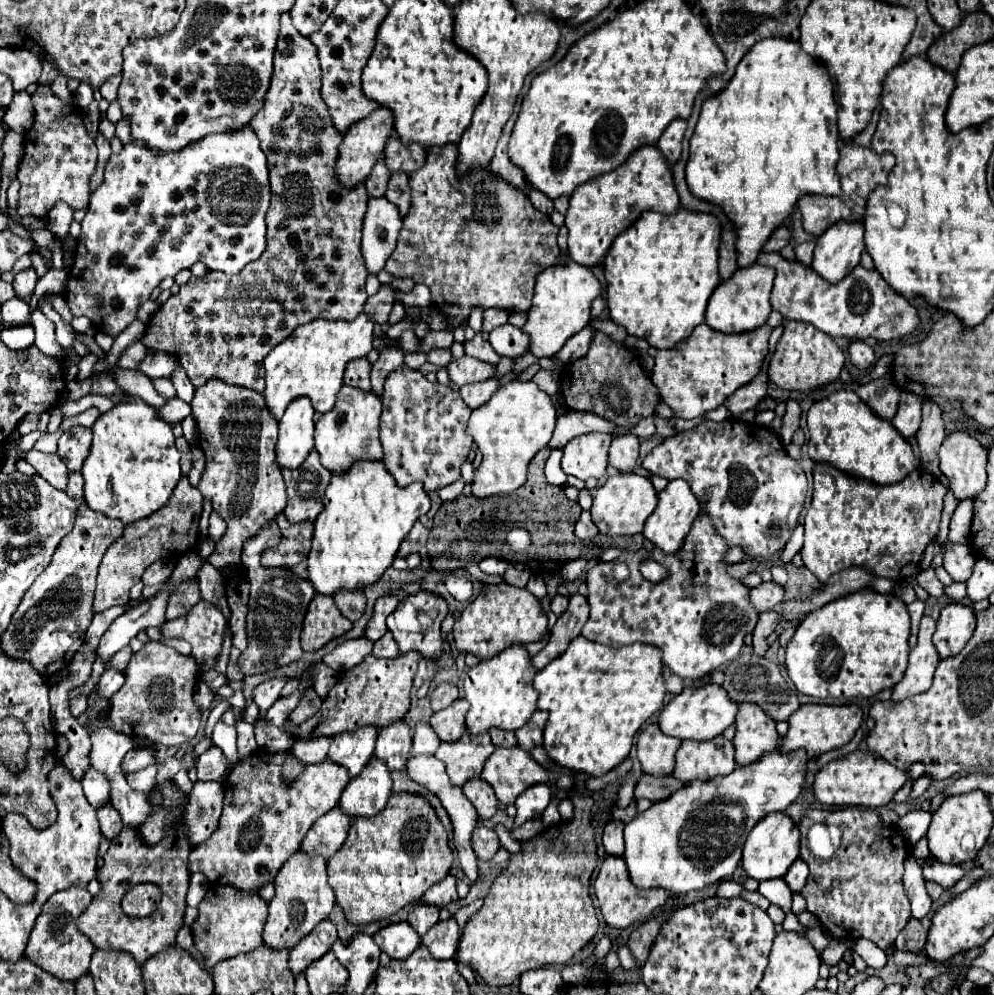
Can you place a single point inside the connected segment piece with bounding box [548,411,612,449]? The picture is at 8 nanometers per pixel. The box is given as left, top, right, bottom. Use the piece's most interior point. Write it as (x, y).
(571, 424)

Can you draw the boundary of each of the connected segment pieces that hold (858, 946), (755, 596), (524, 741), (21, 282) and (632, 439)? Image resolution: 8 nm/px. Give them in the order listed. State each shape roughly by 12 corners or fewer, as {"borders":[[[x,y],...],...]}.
{"borders":[[[858,939],[854,951],[872,969],[884,969],[888,957],[868,939]],[[768,581],[750,591],[758,613],[784,599],[784,587]],[[534,711],[516,731],[518,745],[526,751],[542,745],[546,711]],[[24,269],[14,279],[16,295],[30,297],[38,283],[36,269]],[[638,437],[612,439],[608,465],[620,473],[650,473],[638,463]]]}

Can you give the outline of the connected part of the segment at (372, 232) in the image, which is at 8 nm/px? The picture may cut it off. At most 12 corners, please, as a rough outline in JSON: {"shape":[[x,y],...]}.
{"shape":[[370,199],[362,255],[370,273],[384,269],[402,219],[388,199]]}

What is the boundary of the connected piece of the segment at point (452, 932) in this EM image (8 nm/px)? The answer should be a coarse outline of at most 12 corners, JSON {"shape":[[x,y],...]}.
{"shape":[[456,919],[436,923],[422,943],[436,959],[454,959],[460,939]]}

